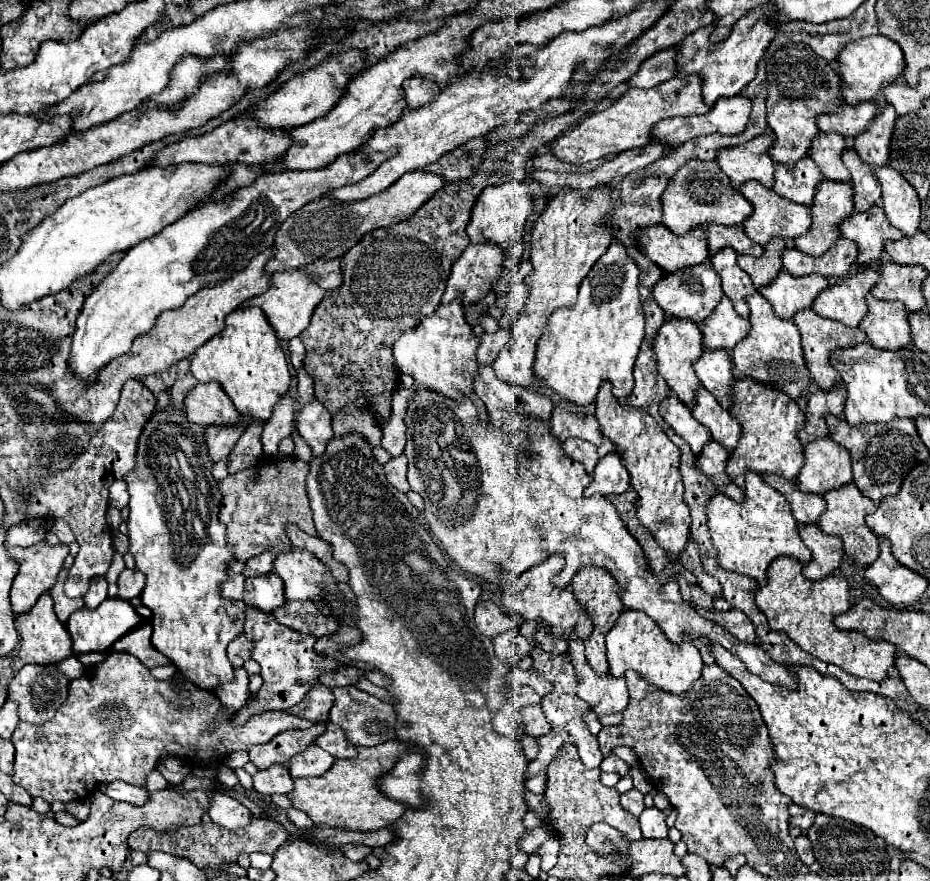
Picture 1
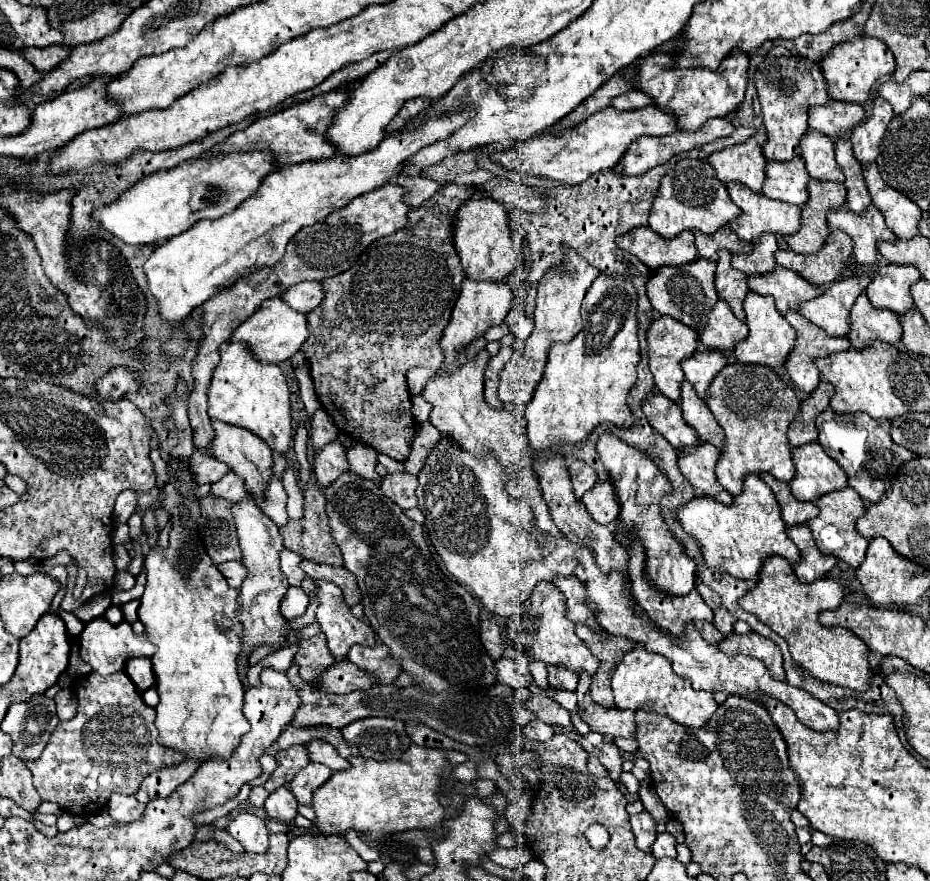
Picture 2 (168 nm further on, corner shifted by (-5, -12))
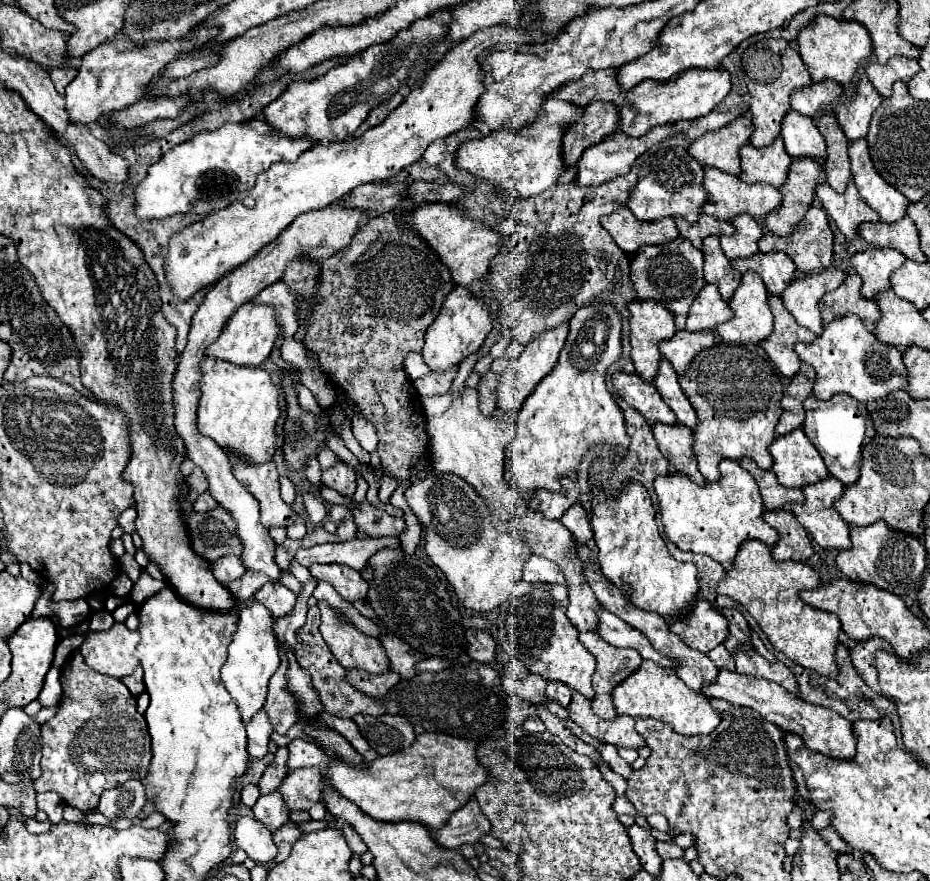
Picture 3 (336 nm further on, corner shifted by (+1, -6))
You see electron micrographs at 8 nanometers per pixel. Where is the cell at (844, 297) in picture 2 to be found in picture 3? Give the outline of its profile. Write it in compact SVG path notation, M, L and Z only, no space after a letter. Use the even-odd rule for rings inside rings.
M824 269L820 273L800 275L784 289L780 299L798 325L818 335L822 331L818 301L824 293L836 289L844 281L844 275L846 273L838 269Z

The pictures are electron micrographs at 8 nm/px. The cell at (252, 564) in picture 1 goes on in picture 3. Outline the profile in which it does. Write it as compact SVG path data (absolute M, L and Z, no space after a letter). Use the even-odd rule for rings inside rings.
M368 537L368 539L352 539L344 543L330 543L330 545L314 545L310 549L298 549L296 561L304 567L310 567L314 563L342 563L356 571L362 571L368 563L368 559L382 551L382 549L396 549L400 547L398 537Z

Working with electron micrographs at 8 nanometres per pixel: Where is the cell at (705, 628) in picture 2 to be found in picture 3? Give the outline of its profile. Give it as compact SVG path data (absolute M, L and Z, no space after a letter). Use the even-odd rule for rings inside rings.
M718 645L716 649L712 649L712 651L708 653L708 657L714 661L714 665L716 665L718 669L730 669L730 671L736 669L736 667L734 667L734 657L726 651L724 645Z

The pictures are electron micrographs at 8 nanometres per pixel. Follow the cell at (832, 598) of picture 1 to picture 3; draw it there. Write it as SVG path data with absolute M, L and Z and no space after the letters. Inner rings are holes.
M748 539L738 549L732 567L718 581L716 591L740 603L756 619L776 651L784 653L790 661L806 669L812 669L826 677L836 677L838 669L834 649L838 645L840 619L834 613L806 605L798 595L802 589L816 589L818 585L820 579L812 567L798 561L778 563L776 559L772 559L768 545L756 539Z

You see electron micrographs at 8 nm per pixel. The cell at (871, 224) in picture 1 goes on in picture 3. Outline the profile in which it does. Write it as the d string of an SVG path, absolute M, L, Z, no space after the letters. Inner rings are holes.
M820 183L816 187L816 197L820 199L826 213L832 217L836 227L848 239L856 237L860 223L880 221L880 215L872 207L868 207L866 201L862 201L854 183L848 183L844 193L836 193L828 183Z

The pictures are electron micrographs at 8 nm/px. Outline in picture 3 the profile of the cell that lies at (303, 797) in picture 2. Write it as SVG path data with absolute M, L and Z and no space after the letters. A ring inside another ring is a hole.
M306 767L296 769L286 775L278 791L282 793L282 799L288 809L292 811L308 811L312 805L320 801L322 793L322 773L318 767Z

